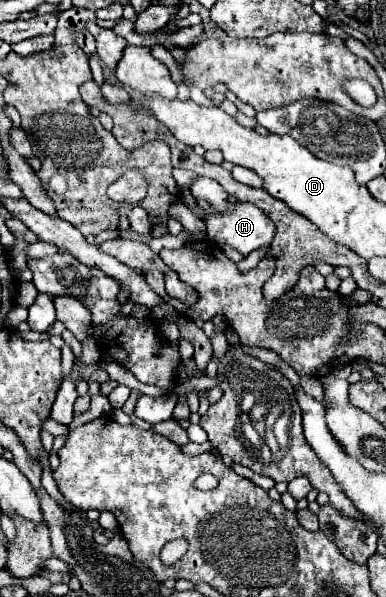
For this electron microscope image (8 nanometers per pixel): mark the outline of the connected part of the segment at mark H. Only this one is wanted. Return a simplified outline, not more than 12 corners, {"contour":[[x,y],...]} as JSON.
{"contour":[[235,202],[203,218],[209,240],[243,256],[271,244],[275,224]]}

